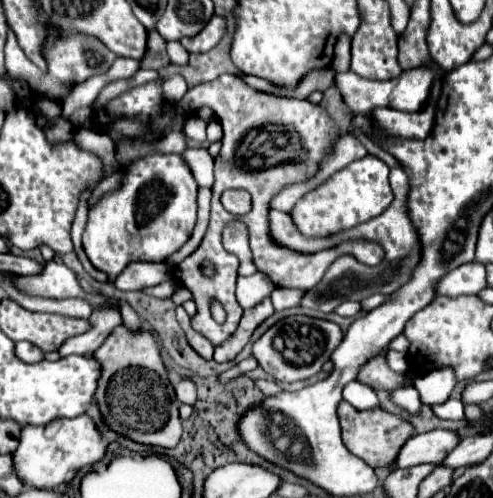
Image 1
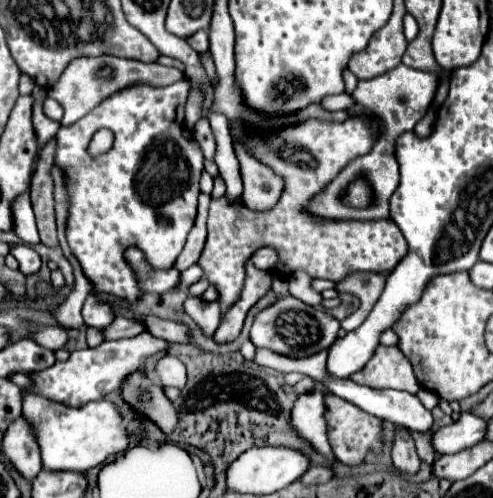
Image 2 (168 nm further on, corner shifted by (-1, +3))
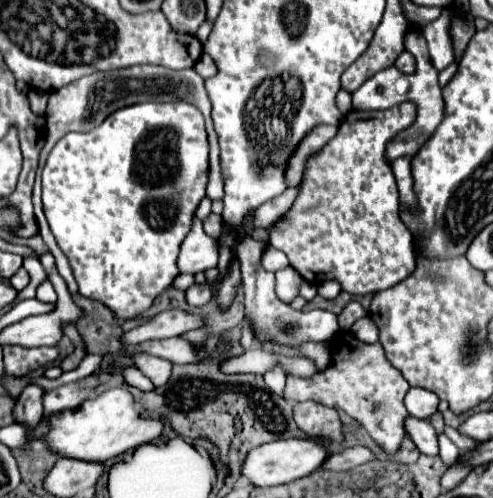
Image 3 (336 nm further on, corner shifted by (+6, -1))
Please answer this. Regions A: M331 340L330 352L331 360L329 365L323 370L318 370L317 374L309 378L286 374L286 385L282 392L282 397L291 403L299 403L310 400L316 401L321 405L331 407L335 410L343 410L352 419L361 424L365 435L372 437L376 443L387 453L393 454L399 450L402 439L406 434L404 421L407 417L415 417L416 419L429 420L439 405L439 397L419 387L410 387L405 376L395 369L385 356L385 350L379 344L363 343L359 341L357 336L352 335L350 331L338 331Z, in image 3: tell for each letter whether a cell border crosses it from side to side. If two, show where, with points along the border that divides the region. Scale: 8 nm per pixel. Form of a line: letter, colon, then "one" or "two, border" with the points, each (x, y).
A: two, border (410, 387), (403, 397), (403, 404), (410, 416)

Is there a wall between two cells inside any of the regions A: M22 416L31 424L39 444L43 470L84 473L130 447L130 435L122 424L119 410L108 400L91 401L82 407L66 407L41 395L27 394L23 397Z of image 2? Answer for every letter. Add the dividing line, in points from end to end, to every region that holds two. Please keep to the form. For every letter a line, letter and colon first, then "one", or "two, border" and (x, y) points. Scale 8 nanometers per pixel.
A: one

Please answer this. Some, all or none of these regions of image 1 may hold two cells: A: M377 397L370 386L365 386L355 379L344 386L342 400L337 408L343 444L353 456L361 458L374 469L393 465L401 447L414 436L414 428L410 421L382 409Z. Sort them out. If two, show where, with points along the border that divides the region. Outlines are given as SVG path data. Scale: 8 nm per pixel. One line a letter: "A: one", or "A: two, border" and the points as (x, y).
A: two, border (342, 399), (345, 399), (357, 409), (381, 409)

